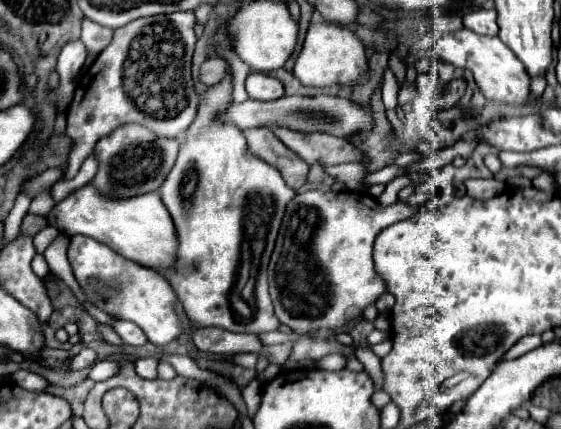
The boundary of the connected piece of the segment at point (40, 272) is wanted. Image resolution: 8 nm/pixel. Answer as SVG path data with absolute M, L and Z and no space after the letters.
M36 254L34 256L34 260L32 260L32 270L34 270L34 274L38 276L38 278L46 278L48 276L48 264L46 264L46 260L44 260L44 256L40 256L40 254Z

